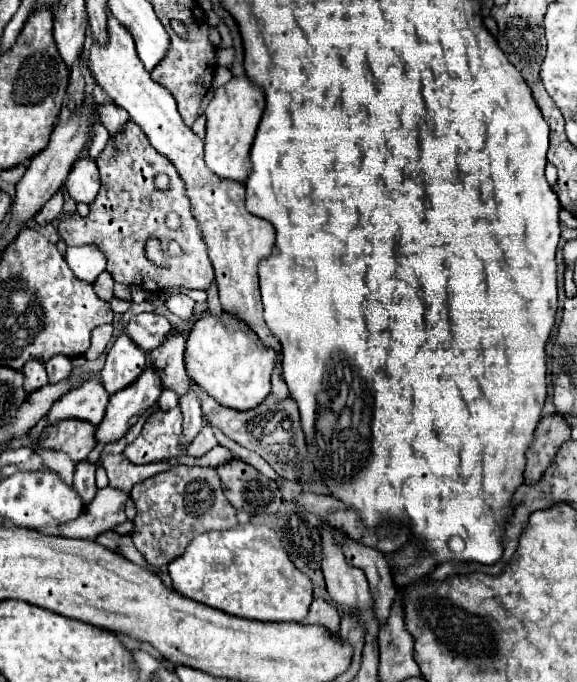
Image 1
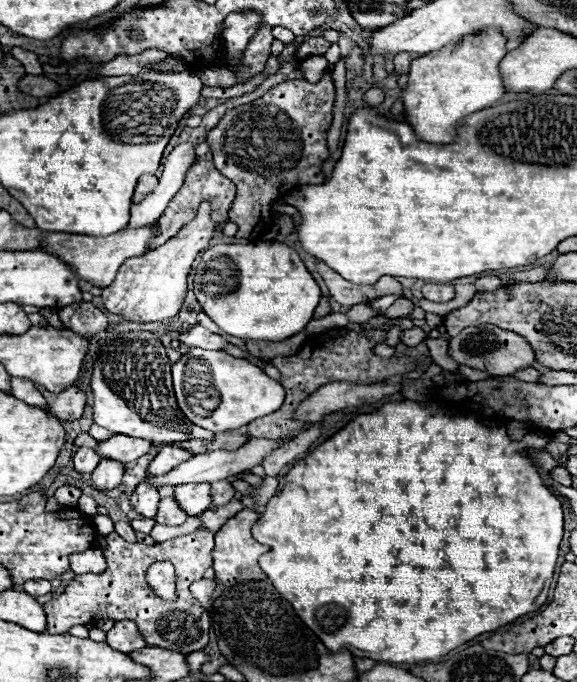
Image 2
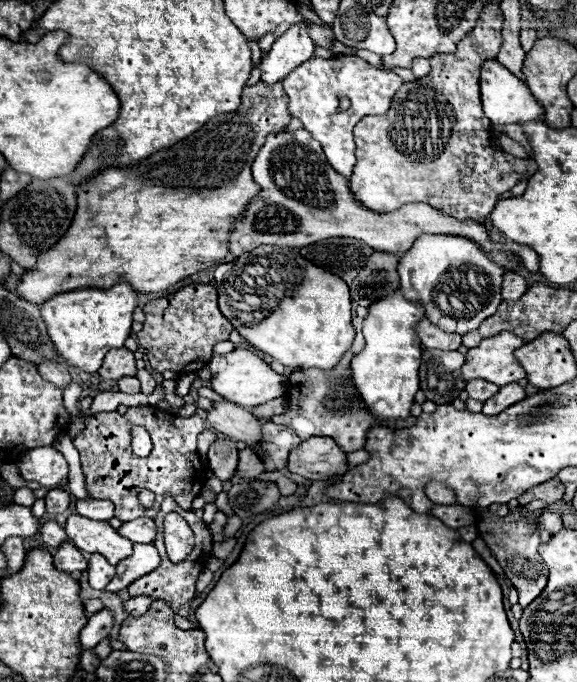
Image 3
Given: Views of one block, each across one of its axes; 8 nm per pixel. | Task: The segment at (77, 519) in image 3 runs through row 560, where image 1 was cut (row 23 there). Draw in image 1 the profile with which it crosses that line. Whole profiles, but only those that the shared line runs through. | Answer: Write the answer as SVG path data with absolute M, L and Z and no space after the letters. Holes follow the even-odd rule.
M108 12L108 44L98 46L92 44L90 50L90 70L98 82L98 86L130 114L140 130L148 136L150 144L156 148L158 154L166 156L178 170L180 178L186 186L186 196L190 198L192 216L198 222L198 230L208 246L208 256L212 260L216 272L216 284L220 292L222 308L230 314L238 314L258 336L260 340L280 350L278 338L270 332L264 322L262 314L262 300L260 300L260 286L258 286L258 262L270 254L274 246L274 226L268 220L262 220L250 214L244 206L246 188L242 182L226 180L216 176L204 164L204 142L182 122L174 96L150 80L150 74L144 70L144 64L138 60L134 40L114 20Z

